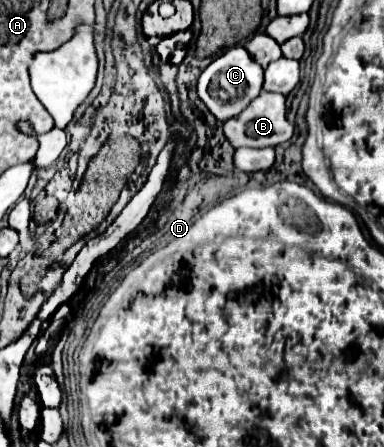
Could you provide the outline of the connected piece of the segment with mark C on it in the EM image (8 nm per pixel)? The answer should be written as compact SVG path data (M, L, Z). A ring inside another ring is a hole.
M233 47L225 55L217 57L199 77L197 95L207 105L207 109L219 119L227 121L229 117L239 115L259 93L263 87L263 67L257 65L243 47Z

